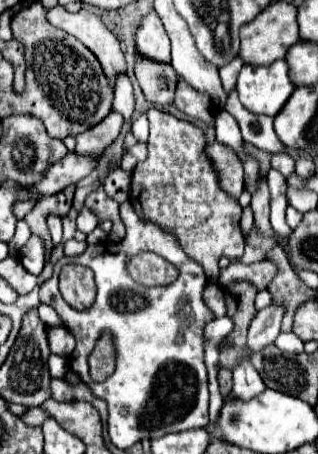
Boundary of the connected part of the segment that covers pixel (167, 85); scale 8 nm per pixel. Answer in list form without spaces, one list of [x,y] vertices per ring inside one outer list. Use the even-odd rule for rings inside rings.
[[[135,49],[135,75],[145,97],[153,105],[173,103],[179,75],[171,67],[171,63],[163,65],[163,63],[151,61],[147,57],[141,57],[141,53]]]

